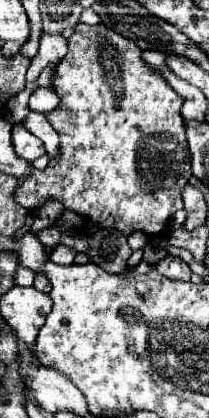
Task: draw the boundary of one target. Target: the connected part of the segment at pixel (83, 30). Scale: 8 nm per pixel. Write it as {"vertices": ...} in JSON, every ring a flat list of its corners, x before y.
{"vertices":[[78,23,74,27,72,37,68,39,68,53,66,57,58,63,58,75,54,79,54,89,60,95,60,105,46,113,46,119,50,121,50,125,56,129,56,133,60,135,60,161,50,163,44,171,32,171,30,177,18,185,16,189,16,201,20,205,24,205,26,209,40,205,44,199,54,197,58,201,62,201,62,205,74,213,82,213,88,221,96,221,100,223,100,227,116,227,120,229,124,235,130,235,136,229,146,231,148,235,166,235,168,233,168,225,172,215,182,209,182,189,188,185,188,179,192,177,190,171,190,151,188,151,188,143,186,143,186,127,184,127,184,119,180,115,180,107,182,107,182,97,168,85,168,81,164,79,164,75,156,73,150,69,150,65,144,63,142,59,142,49,132,43,130,39,122,37,120,33,112,31,110,27,106,27,104,23,98,25,86,25,86,23]]}

